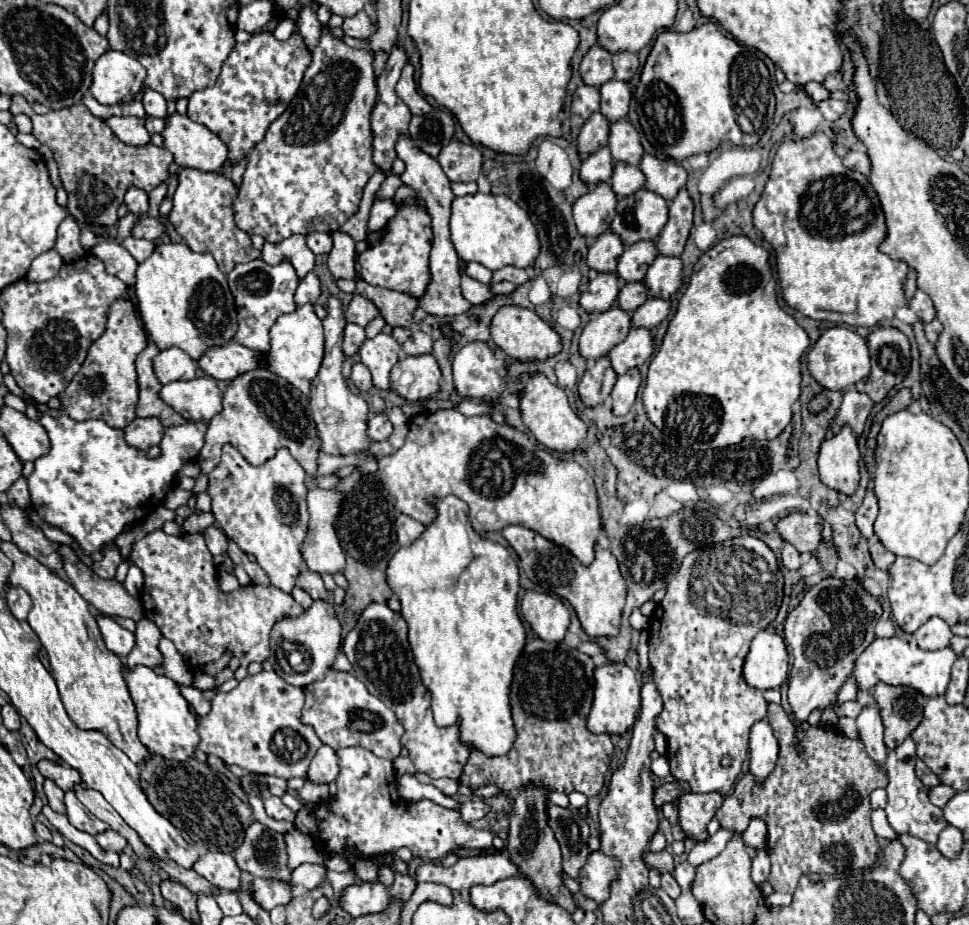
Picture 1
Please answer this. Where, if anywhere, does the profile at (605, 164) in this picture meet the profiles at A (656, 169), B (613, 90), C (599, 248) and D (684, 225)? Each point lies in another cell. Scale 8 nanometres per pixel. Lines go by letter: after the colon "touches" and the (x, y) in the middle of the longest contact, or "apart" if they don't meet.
A: apart
B: apart
C: apart
D: apart

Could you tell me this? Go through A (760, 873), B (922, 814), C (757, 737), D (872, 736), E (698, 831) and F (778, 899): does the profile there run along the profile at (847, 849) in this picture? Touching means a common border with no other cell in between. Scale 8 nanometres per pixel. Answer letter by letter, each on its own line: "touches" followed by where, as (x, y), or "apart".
A: touches (770, 863)
B: touches (887, 778)
C: touches (777, 756)
D: touches (870, 756)
E: touches (720, 806)
F: touches (782, 891)

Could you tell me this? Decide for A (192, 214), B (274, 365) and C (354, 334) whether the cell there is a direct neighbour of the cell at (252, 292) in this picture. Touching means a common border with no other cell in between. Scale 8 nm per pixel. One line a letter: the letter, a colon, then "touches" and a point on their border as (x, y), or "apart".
A: touches (243, 262)
B: touches (274, 325)
C: apart

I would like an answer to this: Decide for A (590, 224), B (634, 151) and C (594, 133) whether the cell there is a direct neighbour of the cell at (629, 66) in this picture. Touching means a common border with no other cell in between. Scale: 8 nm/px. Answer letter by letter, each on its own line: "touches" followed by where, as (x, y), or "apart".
A: apart
B: apart
C: apart

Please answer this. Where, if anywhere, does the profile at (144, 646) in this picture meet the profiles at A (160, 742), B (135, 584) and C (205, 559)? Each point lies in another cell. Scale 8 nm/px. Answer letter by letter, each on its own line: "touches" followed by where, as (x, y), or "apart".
A: touches (143, 664)
B: apart
C: touches (154, 624)

